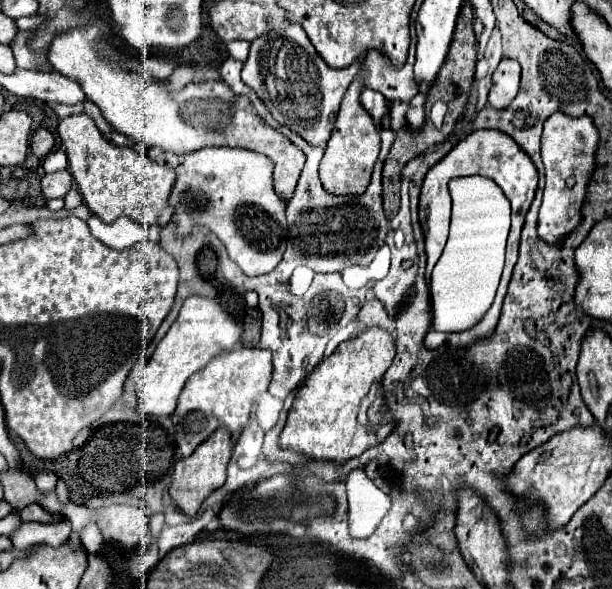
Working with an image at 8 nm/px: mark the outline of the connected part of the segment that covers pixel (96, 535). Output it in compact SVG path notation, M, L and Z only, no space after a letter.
M87 525L85 529L83 529L83 533L81 533L81 543L85 545L85 549L89 551L89 553L97 553L99 549L101 549L101 545L103 545L103 535L101 535L101 531L95 527L95 525Z

